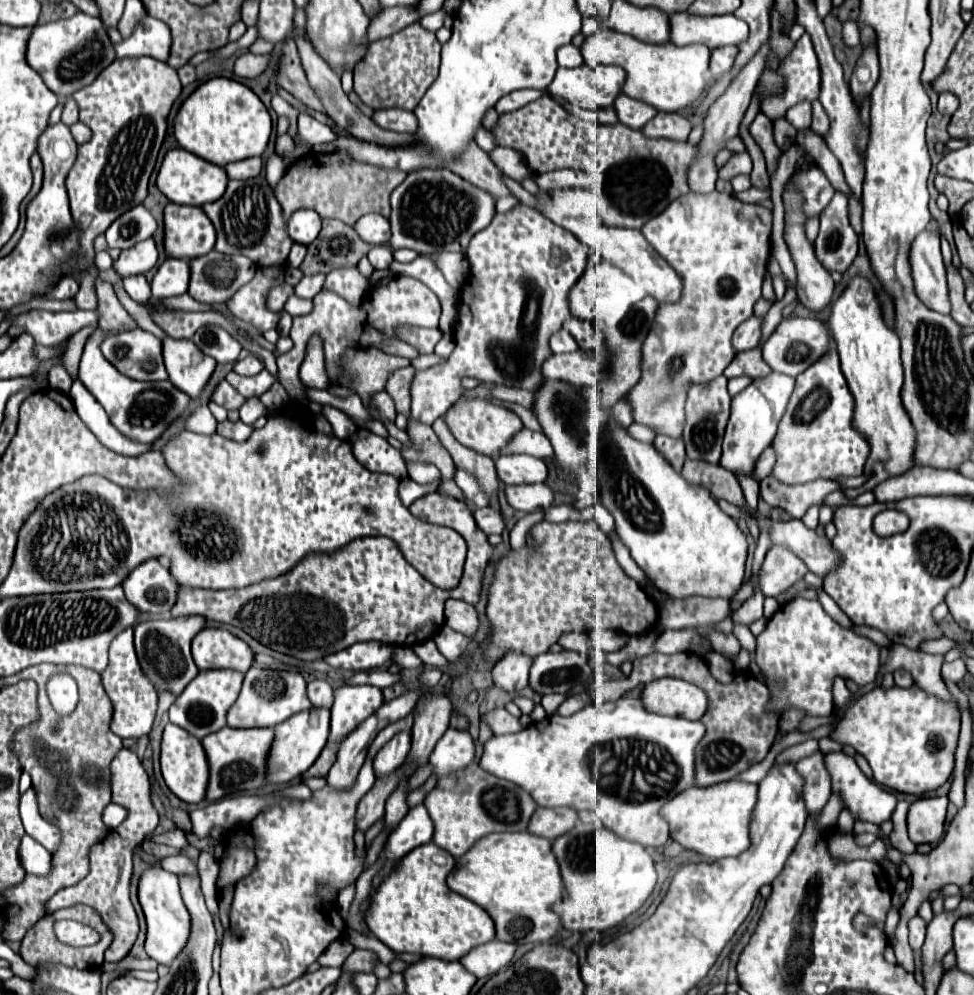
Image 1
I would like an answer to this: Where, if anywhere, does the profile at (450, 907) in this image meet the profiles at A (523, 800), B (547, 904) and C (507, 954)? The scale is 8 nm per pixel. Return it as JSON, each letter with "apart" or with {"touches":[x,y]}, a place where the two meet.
{"A":{"touches":[444,850]},"B":{"touches":[470,899]},"C":{"touches":[476,947]}}

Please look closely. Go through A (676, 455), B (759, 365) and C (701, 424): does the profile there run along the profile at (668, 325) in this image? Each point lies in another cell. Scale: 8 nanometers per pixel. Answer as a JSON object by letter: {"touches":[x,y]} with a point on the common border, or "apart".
{"A":{"touches":[669,435]},"B":{"touches":[729,362]},"C":{"touches":[686,397]}}

